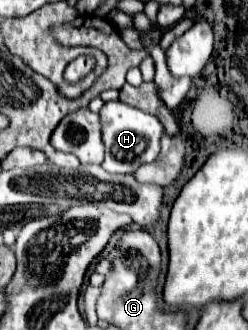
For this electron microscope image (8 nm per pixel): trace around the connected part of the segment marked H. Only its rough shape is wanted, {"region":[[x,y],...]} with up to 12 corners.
{"region":[[122,101],[98,111],[108,173],[160,153],[162,123]]}

